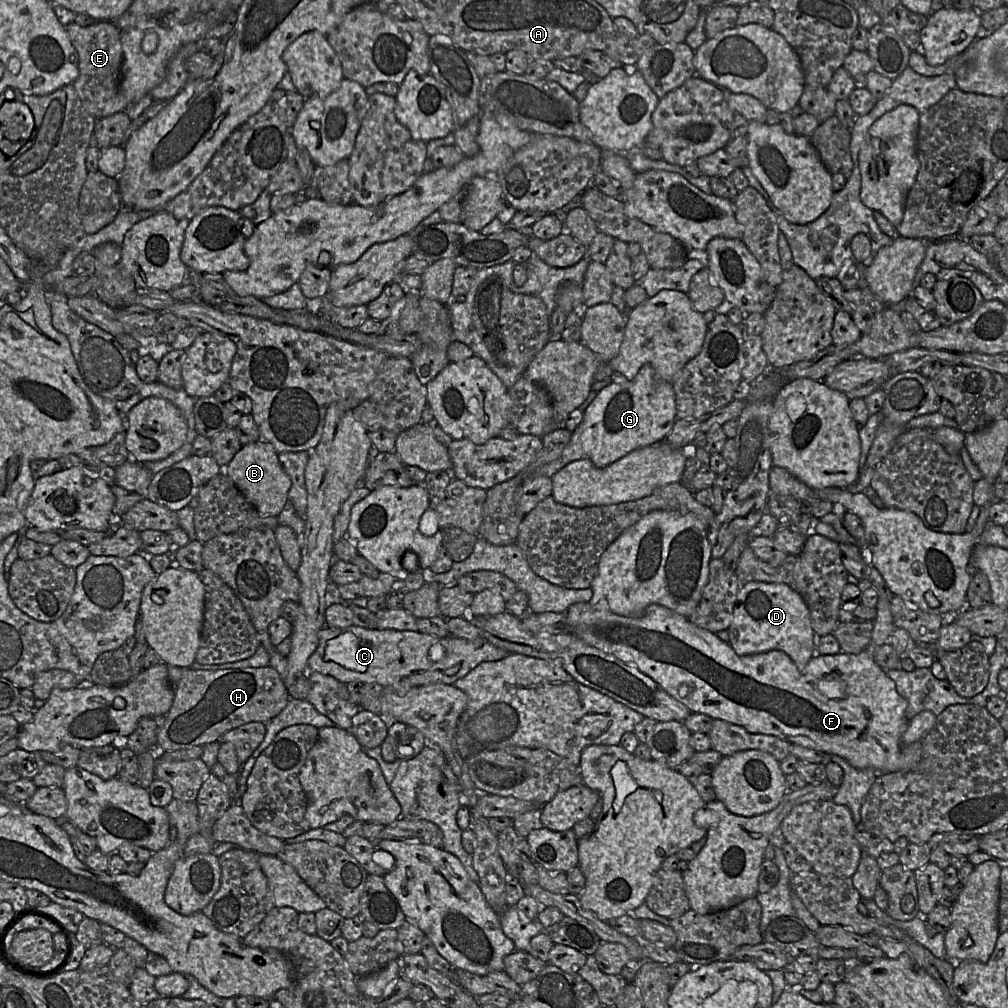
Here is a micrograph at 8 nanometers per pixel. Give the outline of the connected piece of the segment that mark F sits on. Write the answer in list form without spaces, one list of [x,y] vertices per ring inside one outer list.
[[[879,596],[876,609],[877,615],[873,621],[871,643],[866,650],[859,654],[847,654],[840,652],[835,655],[814,655],[807,663],[806,667],[801,671],[793,660],[786,653],[780,650],[771,650],[765,653],[739,656],[735,653],[729,643],[722,641],[715,633],[696,626],[691,623],[688,618],[658,604],[649,605],[643,613],[637,616],[621,616],[610,611],[598,611],[589,603],[581,602],[571,605],[565,614],[573,634],[587,644],[600,649],[605,653],[612,654],[628,665],[635,666],[640,672],[659,684],[667,693],[679,702],[683,703],[691,712],[706,714],[714,720],[724,720],[731,724],[741,726],[750,733],[773,735],[790,742],[791,744],[841,756],[848,761],[850,765],[857,769],[872,769],[880,774],[898,771],[914,771],[914,768],[920,763],[922,758],[922,740],[913,742],[909,745],[902,744],[901,737],[909,724],[909,719],[906,717],[908,702],[897,692],[895,682],[873,658],[873,653],[877,647],[890,643],[890,638],[896,628],[891,613],[891,597]]]

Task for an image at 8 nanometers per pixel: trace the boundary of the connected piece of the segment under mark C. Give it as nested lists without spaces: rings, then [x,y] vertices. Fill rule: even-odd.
[[[356,625],[347,628],[329,628],[325,626],[319,631],[319,645],[308,660],[308,670],[329,675],[342,683],[360,682],[377,683],[398,695],[405,695],[410,689],[419,686],[442,683],[452,685],[458,679],[483,662],[504,659],[509,653],[500,649],[484,638],[467,640],[424,634],[419,631],[399,631],[394,629],[366,629]]]

